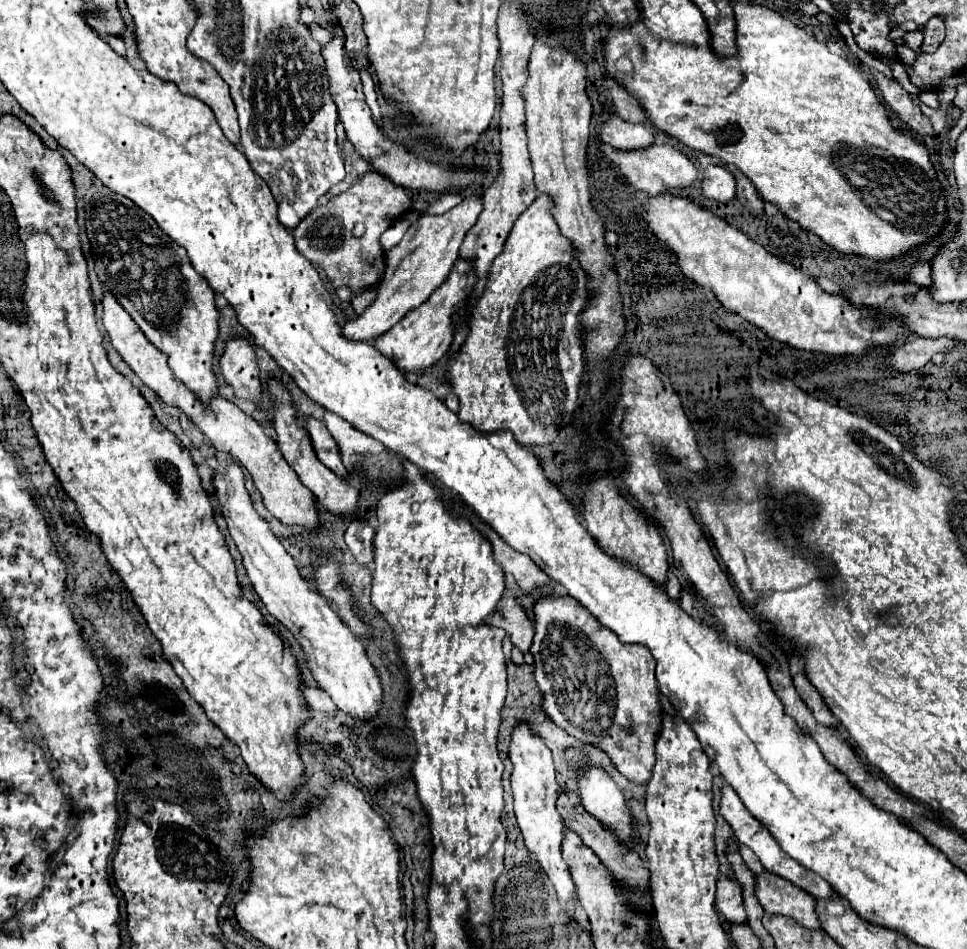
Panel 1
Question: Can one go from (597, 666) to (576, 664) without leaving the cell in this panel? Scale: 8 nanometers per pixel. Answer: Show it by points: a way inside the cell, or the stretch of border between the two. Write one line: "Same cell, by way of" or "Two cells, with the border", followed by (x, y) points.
Same cell, by way of (587, 660)

